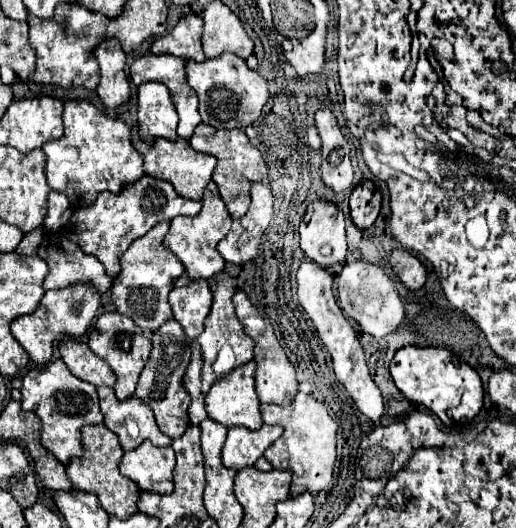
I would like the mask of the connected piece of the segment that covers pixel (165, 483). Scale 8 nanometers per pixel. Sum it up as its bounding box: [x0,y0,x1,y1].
[121,441,175,493]

